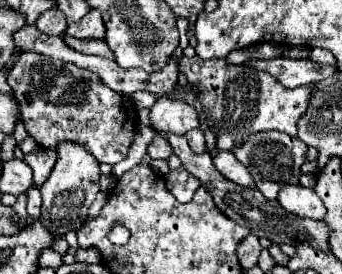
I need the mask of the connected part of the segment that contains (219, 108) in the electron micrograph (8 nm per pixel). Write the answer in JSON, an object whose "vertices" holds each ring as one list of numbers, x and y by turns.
{"vertices":[[197,56,179,58,179,72,199,90,201,106,207,114,207,126,217,134,217,148,233,150,245,142,249,134,263,130,279,130,289,136,297,134,297,118,305,112,309,104,311,86,301,86,297,90,285,88,271,74,255,70,251,66,235,66,227,60,205,62]]}

